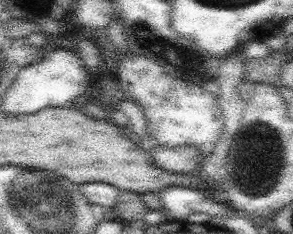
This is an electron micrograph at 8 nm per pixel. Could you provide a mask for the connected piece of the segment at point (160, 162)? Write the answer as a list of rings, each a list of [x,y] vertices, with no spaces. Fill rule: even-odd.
[[[156,146],[151,151],[153,163],[170,174],[185,174],[195,172],[196,168],[202,166],[201,154],[195,146]]]

